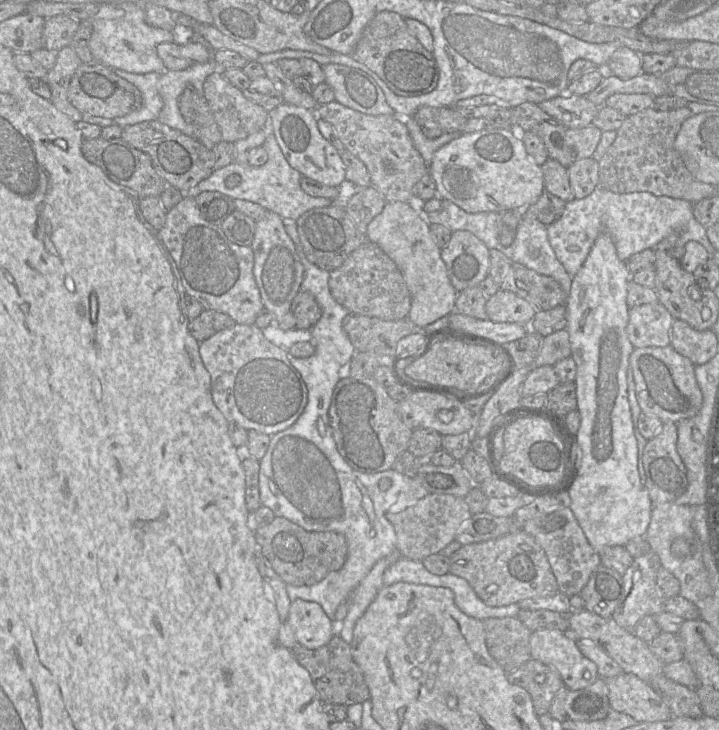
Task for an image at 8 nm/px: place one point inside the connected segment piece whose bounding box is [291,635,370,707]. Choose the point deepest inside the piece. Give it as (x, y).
(338, 679)

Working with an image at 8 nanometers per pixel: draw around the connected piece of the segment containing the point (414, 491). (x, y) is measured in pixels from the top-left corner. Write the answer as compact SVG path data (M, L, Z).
M282 220L304 267L300 291L314 296L322 314L310 329L310 342L315 347L315 353L307 358L288 355L290 363L300 373L307 387L308 400L294 424L271 436L266 454L259 460L259 497L261 505L270 508L276 516L284 517L307 531L334 531L345 536L348 553L340 569L330 572L320 582L310 586L286 584L291 602L296 599L316 602L333 621L338 606L348 602L376 562L396 550L395 530L386 514L403 511L416 504L428 492L415 478L403 475L393 468L371 474L358 472L339 454L329 424L328 410L334 388L340 380L339 369L356 353L342 328L342 321L349 312L332 297L328 286L329 272L307 260L296 221Z

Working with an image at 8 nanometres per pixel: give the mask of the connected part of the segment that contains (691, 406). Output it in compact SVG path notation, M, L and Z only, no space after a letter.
M672 346L635 348L630 355L629 366L633 371L636 400L642 413L654 416L662 423L677 423L680 420L693 417L700 410L703 397L694 373L695 365Z

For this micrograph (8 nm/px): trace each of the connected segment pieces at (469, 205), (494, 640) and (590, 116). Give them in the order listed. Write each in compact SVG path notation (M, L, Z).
M511 129L460 133L454 141L434 153L430 176L440 199L448 200L470 214L525 212L545 190L541 166L526 152L521 134Z
M517 616L487 618L483 627L488 652L506 674L531 659L531 631Z
M568 93L545 100L538 106L547 114L557 119L566 128L581 129L592 125L599 111L586 96Z

